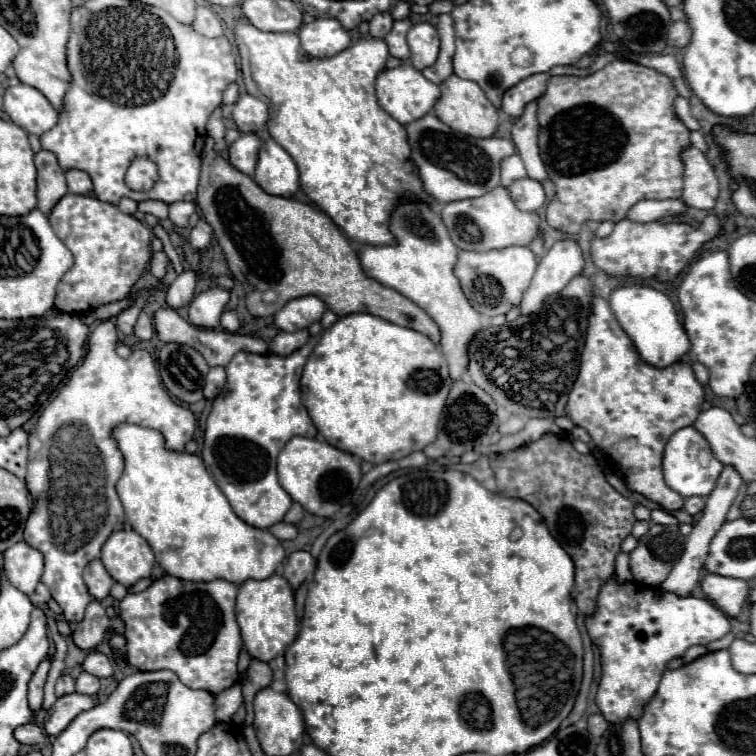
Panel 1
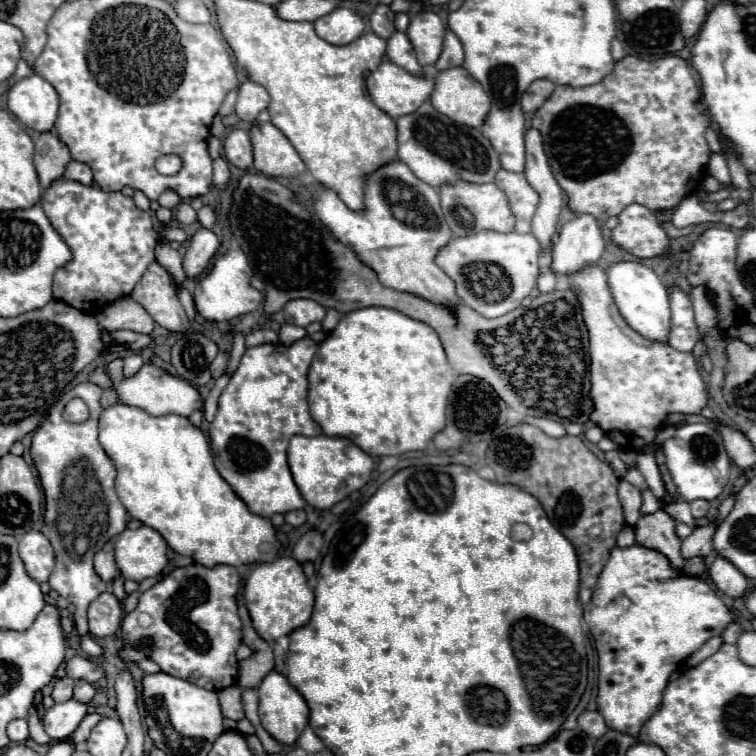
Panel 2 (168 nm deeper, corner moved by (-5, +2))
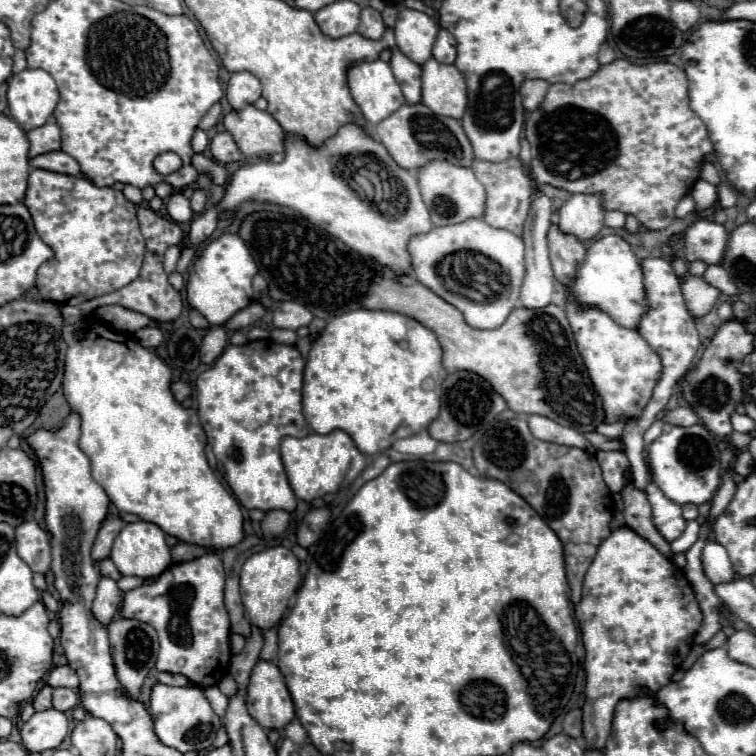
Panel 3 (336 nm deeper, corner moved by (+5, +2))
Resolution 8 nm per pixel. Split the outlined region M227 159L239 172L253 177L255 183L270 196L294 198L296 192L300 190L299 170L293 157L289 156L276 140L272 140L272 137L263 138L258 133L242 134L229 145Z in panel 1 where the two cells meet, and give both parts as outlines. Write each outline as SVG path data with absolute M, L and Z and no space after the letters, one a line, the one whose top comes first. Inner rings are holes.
M258 133L242 134L227 151L227 159L239 172L247 176L254 176L257 166L258 149L261 149L263 136Z
M265 137L258 149L253 180L270 196L294 198L300 190L300 175L293 157L272 137Z

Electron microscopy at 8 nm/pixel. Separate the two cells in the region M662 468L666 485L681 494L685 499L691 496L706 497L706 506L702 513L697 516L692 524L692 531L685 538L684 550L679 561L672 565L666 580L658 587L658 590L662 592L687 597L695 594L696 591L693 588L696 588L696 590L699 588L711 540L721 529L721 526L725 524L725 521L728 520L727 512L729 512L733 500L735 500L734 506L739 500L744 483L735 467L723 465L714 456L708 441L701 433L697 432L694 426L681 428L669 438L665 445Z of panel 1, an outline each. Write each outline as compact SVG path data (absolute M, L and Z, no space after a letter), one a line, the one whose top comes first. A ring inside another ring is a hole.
M694 426L677 430L665 445L662 458L664 480L669 488L681 494L685 499L691 496L709 496L716 486L723 467L721 461L711 451L708 441L697 432Z
M724 465L723 471L717 480L715 488L712 492L709 493L709 496L706 496L706 506L703 509L702 513L697 516L696 520L692 524L692 531L687 535L684 541L684 550L683 553L675 563L672 565L672 569L669 571L666 580L658 587L658 590L667 593L673 593L679 597L687 597L692 594L695 594L693 588L699 588L699 583L704 574L704 565L708 556L709 546L711 545L711 540L721 526L725 524L725 521L728 520L727 512L735 500L734 506L743 492L744 483L741 476L738 475L735 467L730 467L730 465Z

